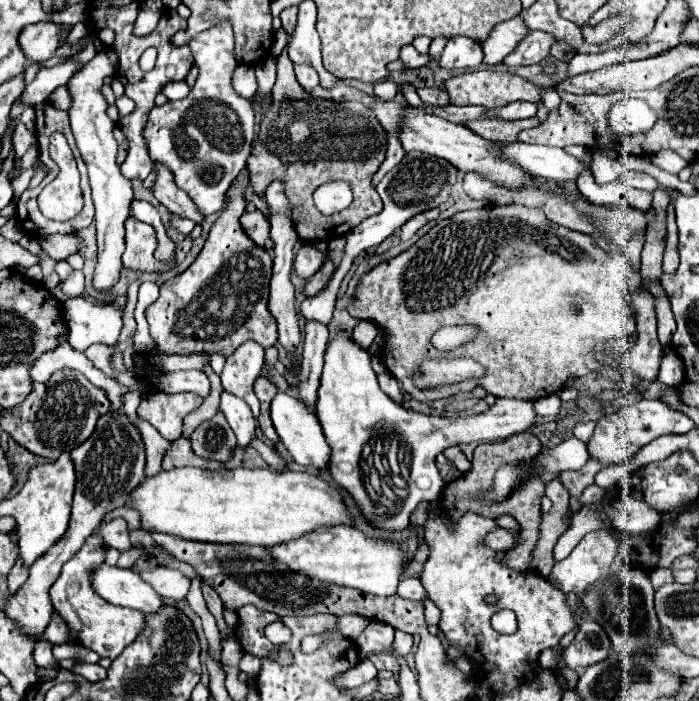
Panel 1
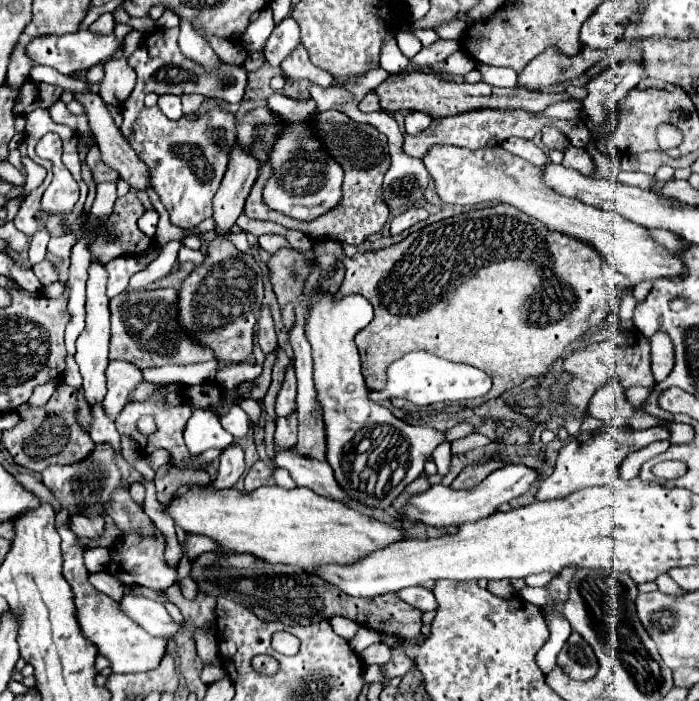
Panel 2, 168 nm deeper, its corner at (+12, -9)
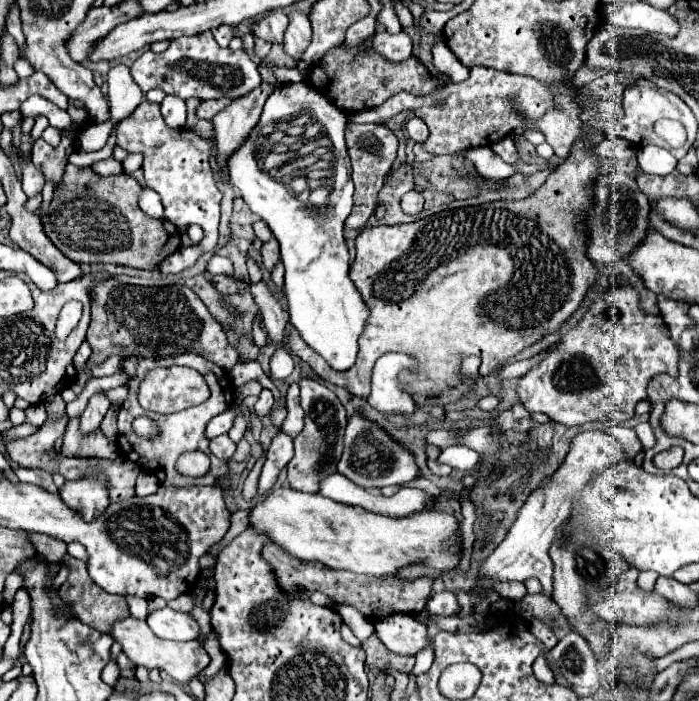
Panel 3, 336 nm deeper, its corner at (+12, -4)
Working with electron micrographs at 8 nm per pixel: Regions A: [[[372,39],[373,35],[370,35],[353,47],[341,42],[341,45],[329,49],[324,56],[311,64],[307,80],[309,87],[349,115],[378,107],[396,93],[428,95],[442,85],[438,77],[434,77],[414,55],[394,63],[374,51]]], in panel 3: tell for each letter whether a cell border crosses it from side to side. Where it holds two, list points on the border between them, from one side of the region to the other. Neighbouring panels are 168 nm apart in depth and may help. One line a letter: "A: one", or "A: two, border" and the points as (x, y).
A: one

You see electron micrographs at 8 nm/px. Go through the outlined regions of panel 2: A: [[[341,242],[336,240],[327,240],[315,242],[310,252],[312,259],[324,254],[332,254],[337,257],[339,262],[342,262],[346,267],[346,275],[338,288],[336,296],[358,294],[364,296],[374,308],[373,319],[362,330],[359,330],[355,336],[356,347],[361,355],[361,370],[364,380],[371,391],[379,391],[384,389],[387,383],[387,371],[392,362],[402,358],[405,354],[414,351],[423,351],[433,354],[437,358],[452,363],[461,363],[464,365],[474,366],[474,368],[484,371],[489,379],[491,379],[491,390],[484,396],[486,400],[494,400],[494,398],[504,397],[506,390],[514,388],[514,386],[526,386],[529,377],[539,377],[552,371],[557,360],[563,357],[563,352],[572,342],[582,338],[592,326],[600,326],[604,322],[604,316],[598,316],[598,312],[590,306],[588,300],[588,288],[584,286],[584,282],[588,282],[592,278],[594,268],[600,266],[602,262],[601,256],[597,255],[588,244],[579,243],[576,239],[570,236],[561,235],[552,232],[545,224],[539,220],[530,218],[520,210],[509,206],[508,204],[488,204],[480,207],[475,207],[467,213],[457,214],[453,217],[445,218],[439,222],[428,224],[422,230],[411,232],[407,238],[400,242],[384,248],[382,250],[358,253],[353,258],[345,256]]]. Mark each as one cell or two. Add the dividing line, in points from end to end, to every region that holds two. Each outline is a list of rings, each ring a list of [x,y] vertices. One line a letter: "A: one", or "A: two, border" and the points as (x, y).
A: one

